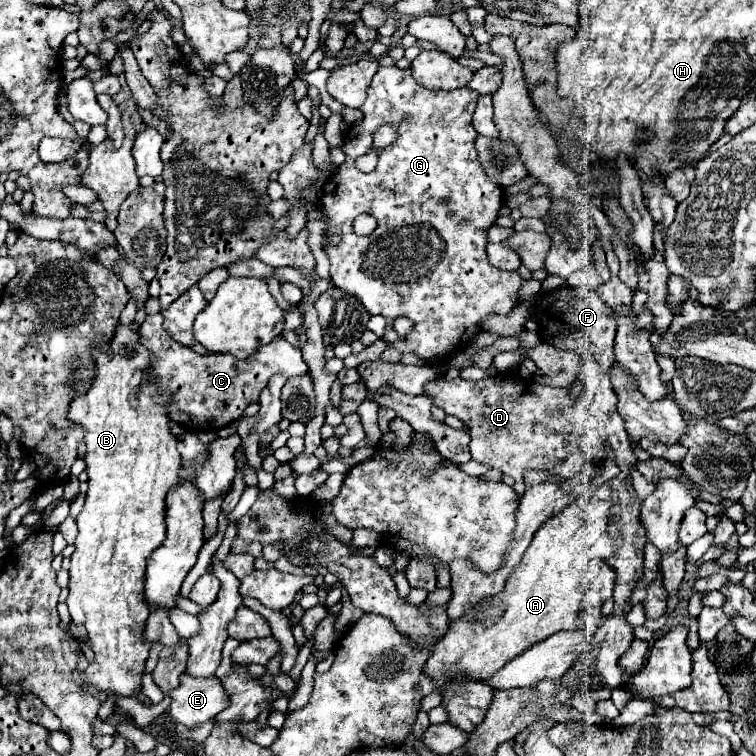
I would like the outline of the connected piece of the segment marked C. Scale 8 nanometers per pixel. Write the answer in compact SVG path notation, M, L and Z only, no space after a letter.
M162 314L146 316L144 324L140 326L140 342L152 354L150 366L158 384L164 390L172 392L172 400L168 404L170 418L178 424L184 424L190 432L202 430L220 430L232 422L236 422L244 408L252 402L258 402L262 388L268 380L278 374L306 374L308 366L302 360L302 352L292 348L288 340L276 338L264 350L258 350L248 362L232 358L230 354L196 354L192 348L178 346L168 338L168 332L162 330Z

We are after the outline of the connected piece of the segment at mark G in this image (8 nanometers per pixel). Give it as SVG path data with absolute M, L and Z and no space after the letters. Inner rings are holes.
M396 66L380 68L368 88L364 106L360 108L364 120L348 130L342 144L348 160L338 166L334 176L322 186L322 206L330 222L342 230L340 244L326 250L330 258L330 278L336 288L356 294L370 314L386 318L384 340L392 346L382 354L380 360L384 362L396 364L396 360L406 352L416 352L426 360L444 358L456 348L456 344L468 344L476 334L480 334L480 322L488 314L508 314L518 304L522 278L518 272L496 270L490 266L486 256L488 228L498 218L504 192L488 180L474 148L478 134L472 126L472 114L478 96L480 94L470 88L434 92L420 86L412 78L410 70L400 70ZM406 114L412 116L408 122L402 120ZM384 124L396 124L398 138L390 148L378 150L376 170L372 174L362 174L354 166L354 160L370 150L370 132L376 132ZM360 214L372 214L378 220L378 228L368 238L352 232L352 222ZM398 316L406 316L414 322L414 328L406 338L400 338L394 332L394 320Z

